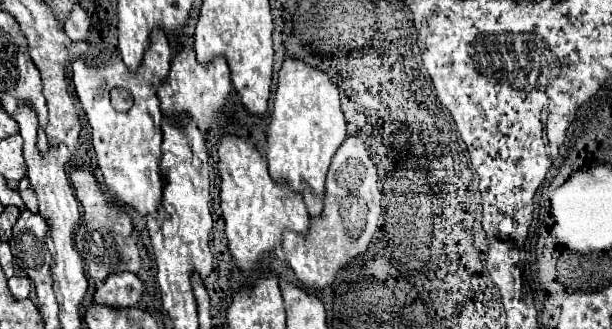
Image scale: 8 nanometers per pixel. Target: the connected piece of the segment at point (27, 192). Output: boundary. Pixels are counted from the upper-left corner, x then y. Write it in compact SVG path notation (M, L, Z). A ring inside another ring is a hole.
M27 177L21 179L21 183L19 183L19 195L21 195L25 207L27 207L31 213L37 213L37 195L35 195L33 187L29 185L29 179L27 179Z

